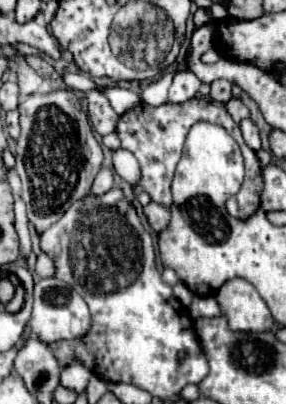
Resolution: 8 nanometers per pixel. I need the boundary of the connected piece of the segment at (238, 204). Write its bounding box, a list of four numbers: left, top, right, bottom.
[227,127,263,219]

